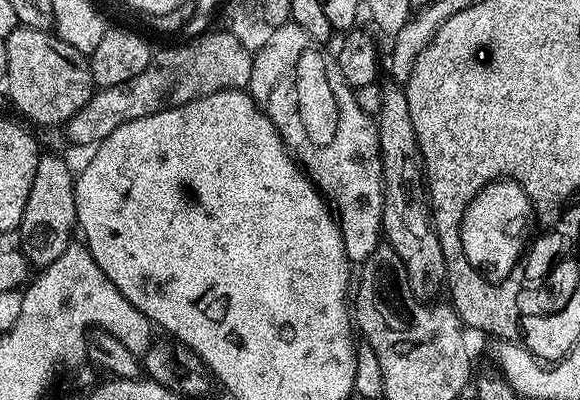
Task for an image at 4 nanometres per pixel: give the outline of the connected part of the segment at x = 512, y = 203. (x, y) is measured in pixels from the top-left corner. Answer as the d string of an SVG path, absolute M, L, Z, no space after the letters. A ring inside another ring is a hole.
M496 179L479 190L462 217L462 248L467 262L493 284L502 283L522 259L533 222L533 208L519 182Z

